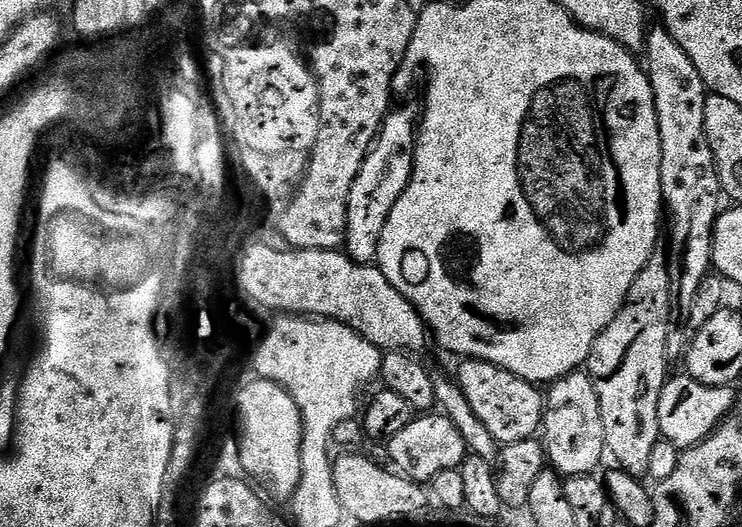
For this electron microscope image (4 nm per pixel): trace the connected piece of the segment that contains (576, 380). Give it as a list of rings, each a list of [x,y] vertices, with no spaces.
[[[577,370],[569,376],[547,385],[546,388],[546,411],[542,425],[543,447],[546,449],[546,460],[551,471],[560,478],[592,476],[599,466],[600,459],[606,456],[604,447],[604,427],[602,426],[602,406],[598,402],[598,390],[594,386],[591,375],[587,371]]]

